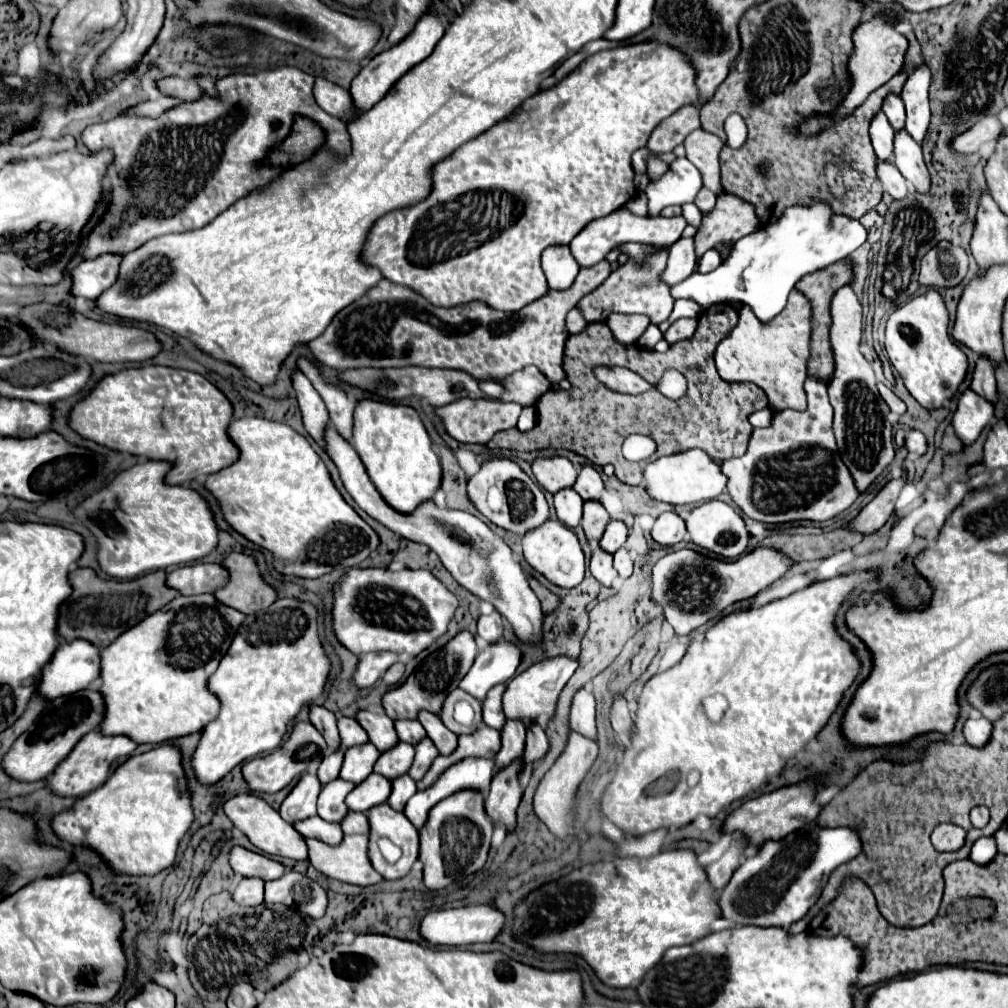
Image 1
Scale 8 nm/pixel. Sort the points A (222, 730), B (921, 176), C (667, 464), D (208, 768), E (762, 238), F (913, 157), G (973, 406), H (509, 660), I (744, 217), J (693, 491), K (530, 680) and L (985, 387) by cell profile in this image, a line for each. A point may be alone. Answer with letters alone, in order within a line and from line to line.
A D
B F
C J
E
G
H
I
K
L

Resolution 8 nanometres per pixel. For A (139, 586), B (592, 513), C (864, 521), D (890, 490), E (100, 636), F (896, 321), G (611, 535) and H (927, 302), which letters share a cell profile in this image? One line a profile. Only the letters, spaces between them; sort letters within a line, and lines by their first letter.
A E
B
C D
F H
G

